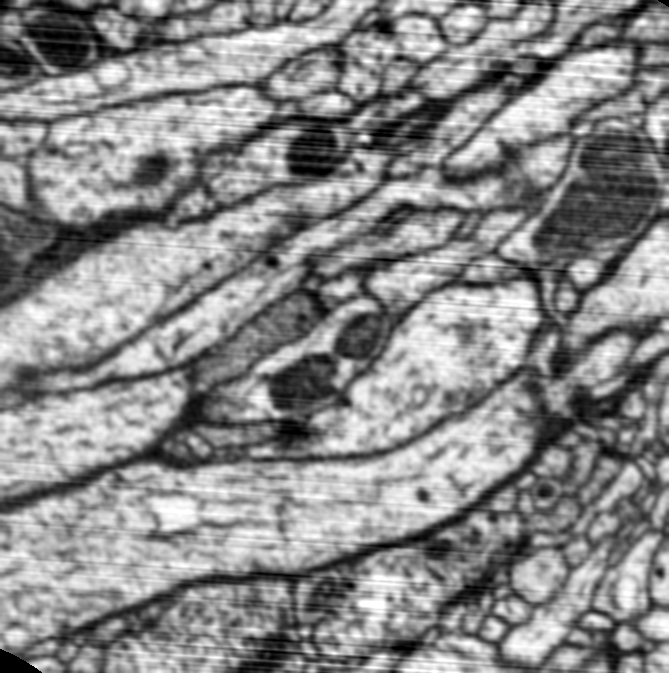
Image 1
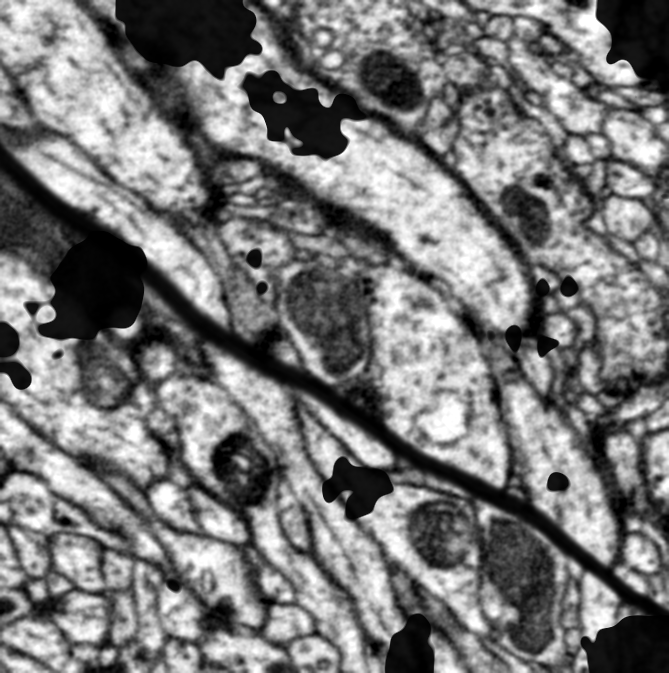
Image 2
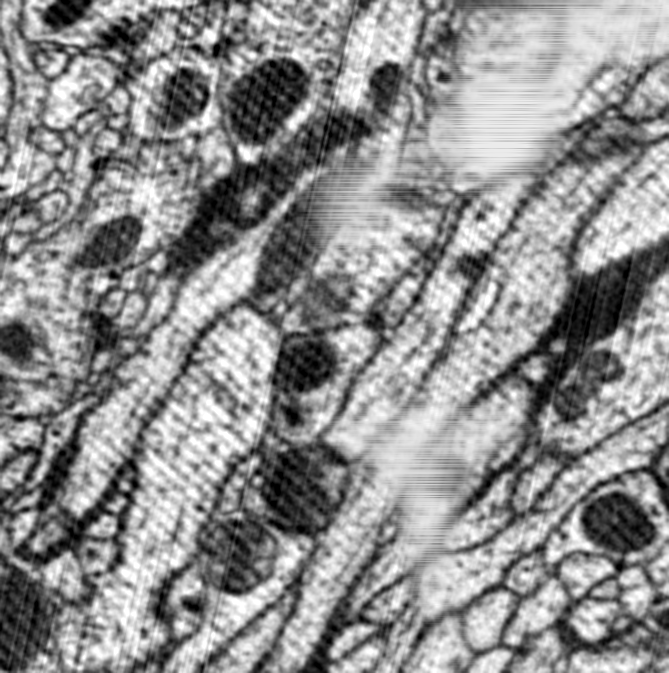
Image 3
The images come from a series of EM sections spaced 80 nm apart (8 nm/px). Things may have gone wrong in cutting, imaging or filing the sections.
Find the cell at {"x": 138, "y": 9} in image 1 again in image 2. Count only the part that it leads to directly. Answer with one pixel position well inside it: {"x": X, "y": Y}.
{"x": 33, "y": 548}

